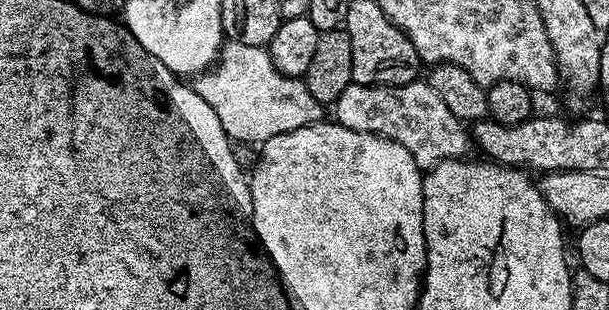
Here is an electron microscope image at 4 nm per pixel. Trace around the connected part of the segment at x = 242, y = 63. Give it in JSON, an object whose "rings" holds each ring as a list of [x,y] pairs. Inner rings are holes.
{"rings":[[[223,42],[214,66],[197,76],[192,86],[204,101],[208,101],[220,125],[224,125],[224,133],[235,144],[261,145],[268,137],[292,133],[292,129],[321,123],[324,119],[324,104],[308,93],[302,79],[280,73],[264,47]]]}

